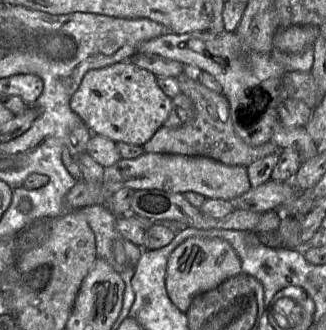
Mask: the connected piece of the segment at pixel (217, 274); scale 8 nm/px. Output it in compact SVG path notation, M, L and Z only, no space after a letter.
M189 238L169 257L165 279L167 294L178 309L187 314L196 296L216 288L241 272L241 259L227 241L220 238Z

